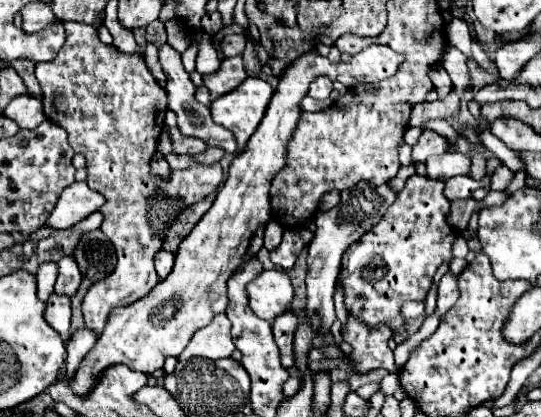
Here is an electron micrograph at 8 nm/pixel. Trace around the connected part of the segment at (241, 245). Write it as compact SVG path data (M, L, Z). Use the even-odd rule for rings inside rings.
M371 45L355 57L347 57L347 61L343 61L341 65L331 63L327 57L321 57L315 51L309 51L293 61L293 65L279 79L267 113L255 135L249 139L247 149L233 159L227 181L219 191L217 199L213 201L211 209L180 243L176 253L177 261L169 277L159 281L157 287L137 303L111 311L107 327L103 329L95 347L83 357L81 367L77 367L75 371L75 379L71 383L75 395L89 395L105 369L113 365L127 365L129 369L143 373L163 369L165 357L179 357L183 353L183 347L187 347L191 335L195 335L199 327L207 327L207 323L211 323L217 313L225 313L227 279L233 275L235 267L245 255L257 227L261 223L267 223L271 217L271 179L279 173L279 167L285 165L287 143L291 139L291 131L295 131L295 125L301 117L299 103L307 95L309 83L319 75L341 81L345 87L355 87L355 83L379 83L395 75L399 63L403 63L403 57L385 45ZM189 289L193 289L193 293L189 293ZM179 295L183 295L183 301L171 301L171 297L179 299Z

